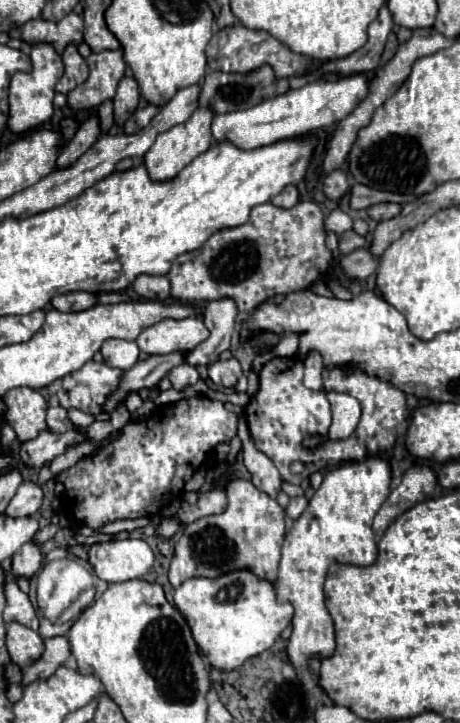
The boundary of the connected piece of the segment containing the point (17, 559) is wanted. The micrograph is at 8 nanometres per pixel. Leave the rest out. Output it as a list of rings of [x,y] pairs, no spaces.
[[[32,542],[24,544],[12,558],[12,574],[16,578],[22,578],[22,576],[32,578],[40,570],[40,566],[42,566],[42,554],[38,546]]]

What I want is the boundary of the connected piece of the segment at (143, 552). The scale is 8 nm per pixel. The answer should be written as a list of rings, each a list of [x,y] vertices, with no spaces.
[[[114,540],[90,548],[90,564],[98,578],[106,582],[126,582],[144,578],[154,566],[154,552],[144,540]]]

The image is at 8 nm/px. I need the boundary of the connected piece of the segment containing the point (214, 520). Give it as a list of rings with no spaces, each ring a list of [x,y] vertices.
[[[230,480],[226,486],[228,508],[222,514],[188,524],[174,548],[170,584],[178,588],[190,578],[218,578],[234,570],[250,570],[260,580],[276,582],[280,548],[284,542],[284,508],[248,480]]]

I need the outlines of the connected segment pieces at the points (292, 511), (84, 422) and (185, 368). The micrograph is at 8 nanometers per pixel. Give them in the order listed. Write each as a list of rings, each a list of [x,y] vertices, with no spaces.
[[[300,496],[300,498],[290,498],[290,504],[288,504],[288,508],[286,508],[286,516],[292,518],[292,520],[296,520],[296,518],[304,512],[306,506],[308,506],[308,502],[306,502],[304,496]]]
[[[70,408],[70,410],[68,410],[68,416],[70,416],[72,424],[78,426],[78,428],[88,428],[88,426],[94,422],[94,418],[92,418],[90,414],[80,412],[80,410],[76,410],[76,408]]]
[[[180,364],[176,368],[172,368],[172,372],[168,372],[168,380],[172,382],[172,388],[174,390],[184,390],[188,386],[194,386],[200,376],[198,376],[198,370],[190,364]]]

